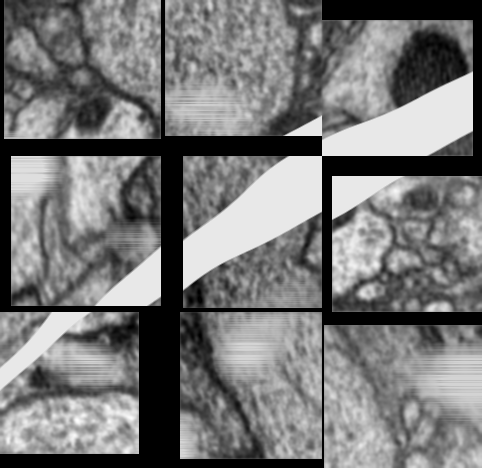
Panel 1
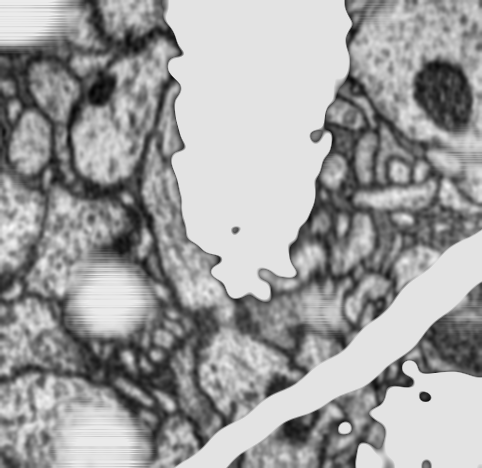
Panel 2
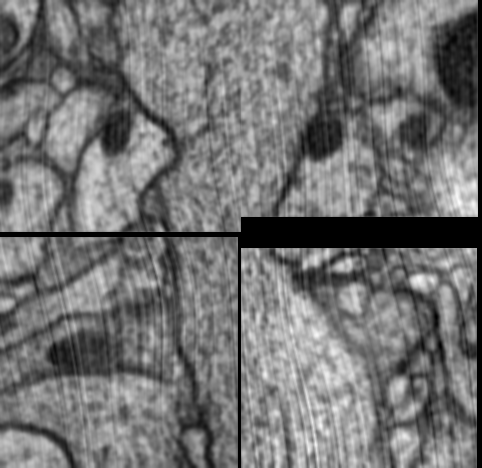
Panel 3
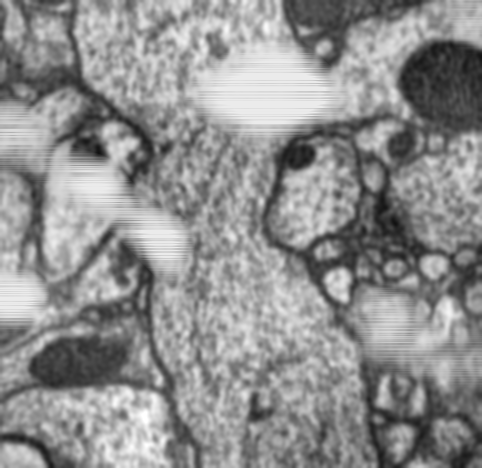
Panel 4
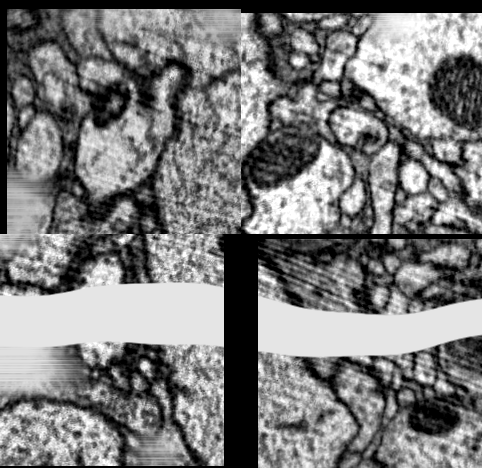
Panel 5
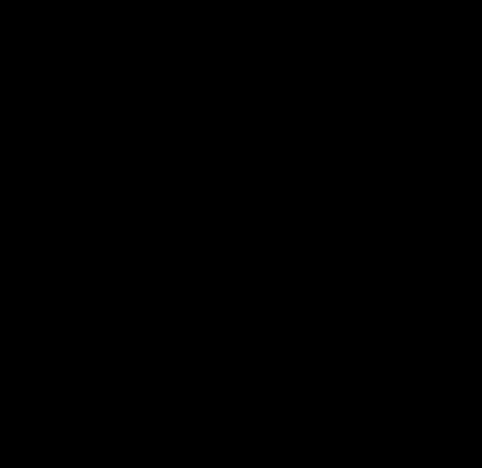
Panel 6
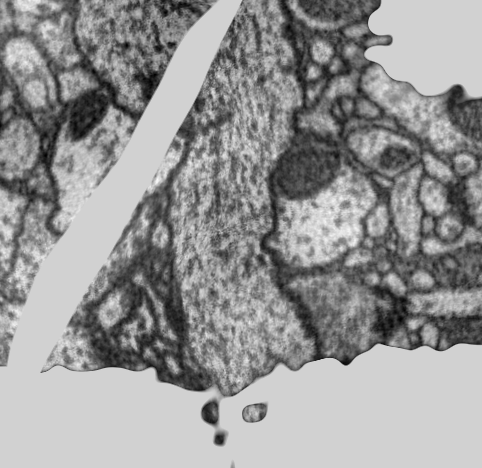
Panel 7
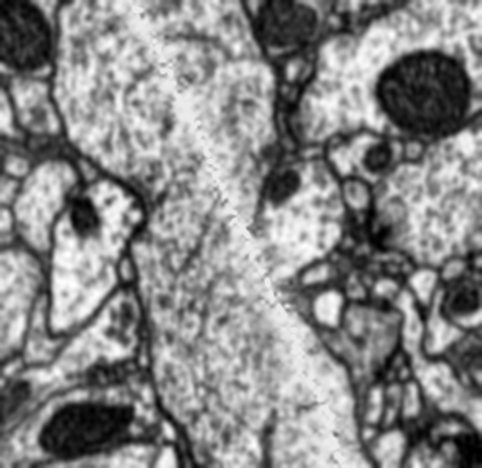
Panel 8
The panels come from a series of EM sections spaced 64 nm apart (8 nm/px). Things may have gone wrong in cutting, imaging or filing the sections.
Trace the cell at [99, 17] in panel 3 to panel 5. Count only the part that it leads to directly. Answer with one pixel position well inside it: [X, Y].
[81, 25]

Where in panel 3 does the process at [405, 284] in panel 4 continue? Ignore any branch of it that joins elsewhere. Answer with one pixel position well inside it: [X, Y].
[471, 383]

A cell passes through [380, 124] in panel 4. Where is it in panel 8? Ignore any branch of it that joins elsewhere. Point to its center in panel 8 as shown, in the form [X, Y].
[364, 156]

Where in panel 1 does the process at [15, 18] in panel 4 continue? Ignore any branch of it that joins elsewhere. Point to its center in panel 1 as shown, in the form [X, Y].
[23, 55]

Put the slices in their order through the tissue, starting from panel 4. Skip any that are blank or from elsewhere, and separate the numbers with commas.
4, 8, 3, 1, 7, 5, 2

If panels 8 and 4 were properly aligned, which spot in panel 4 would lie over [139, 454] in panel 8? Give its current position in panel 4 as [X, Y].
[125, 395]

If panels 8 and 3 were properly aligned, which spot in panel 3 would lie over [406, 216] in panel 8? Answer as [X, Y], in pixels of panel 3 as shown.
[441, 196]

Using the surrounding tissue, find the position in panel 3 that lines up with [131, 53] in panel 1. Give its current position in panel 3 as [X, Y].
[163, 72]

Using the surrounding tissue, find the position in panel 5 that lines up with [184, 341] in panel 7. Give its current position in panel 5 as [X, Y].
[153, 353]

